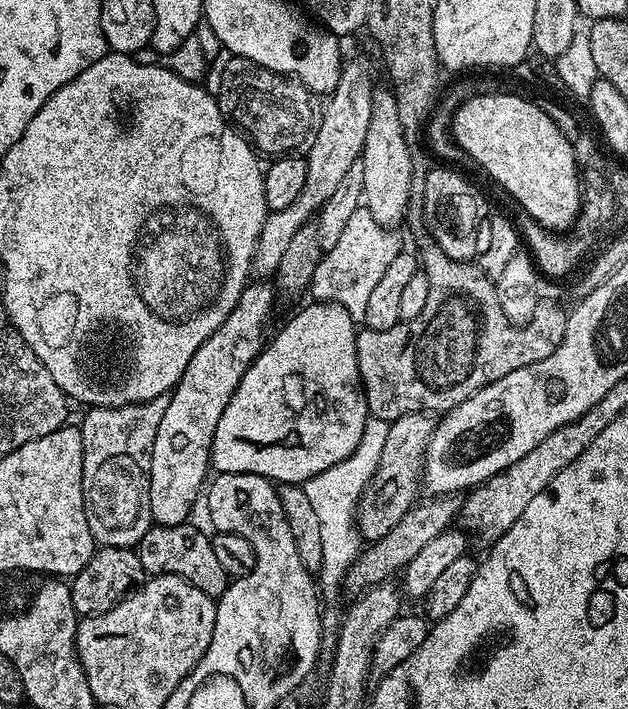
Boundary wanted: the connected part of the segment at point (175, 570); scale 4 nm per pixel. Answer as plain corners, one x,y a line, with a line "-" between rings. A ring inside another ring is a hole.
185,522
178,526
162,526
157,524
149,528
147,534
139,542
138,551
142,566
149,577
174,574
178,578
186,578
186,582
190,582
190,586
198,586
198,590
202,590
202,594
213,598
220,597
227,590
230,583
226,570
222,570
222,565
218,563
218,558
214,554
212,536
209,533
199,532
192,525
192,522

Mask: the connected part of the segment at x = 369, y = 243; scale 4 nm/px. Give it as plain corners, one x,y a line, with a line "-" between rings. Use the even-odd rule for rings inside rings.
360,205
344,227
337,245
326,253
314,270
309,295
317,303
333,303
343,306
353,321
363,323
367,301
371,291
382,278
386,266
390,266
394,258
402,250
402,244
393,229
378,223
372,212
365,206

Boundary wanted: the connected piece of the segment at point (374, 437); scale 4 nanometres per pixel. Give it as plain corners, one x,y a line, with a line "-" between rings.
369,417
366,428
363,430
362,442
355,448
354,454
336,463
329,470
323,471
322,474
305,480
302,485
306,490
306,498
309,499
313,511
316,512
322,535
322,566
316,573
316,581
326,605
320,609
319,656
314,669
315,677
320,677
320,680
326,680
332,672
337,634
341,632
341,622
344,620
346,611
343,605
336,606
340,602
341,594
344,594
344,576
362,551
362,537
356,525
356,507
365,486
377,472
383,445
386,443
386,434
389,433
388,426
389,421

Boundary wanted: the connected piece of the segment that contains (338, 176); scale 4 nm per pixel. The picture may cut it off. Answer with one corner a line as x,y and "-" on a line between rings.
352,60
343,65
340,69
338,86
336,91
327,97
328,105
323,105
320,125
316,127
316,135
313,136
310,145
310,151
306,159
308,169
306,170
306,186
302,186
302,194
286,206
286,210
281,212
269,212
264,219
264,225
260,231
260,237
256,243
256,258
254,268
257,273
261,272
261,277
268,278
276,271
276,267
282,259
282,254
286,251
286,246
293,240
294,234
302,230
302,226
309,223
320,211
320,208
330,198
330,194
337,189
338,182
345,177
346,170
364,155
364,143
366,142
366,130
370,126
370,110
372,109
372,93
374,83
372,84
372,68
364,60

